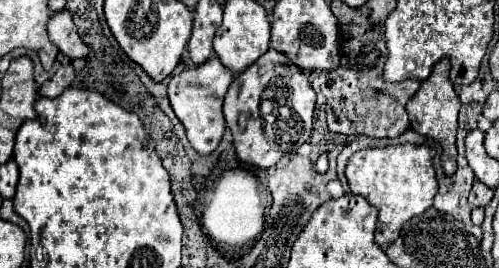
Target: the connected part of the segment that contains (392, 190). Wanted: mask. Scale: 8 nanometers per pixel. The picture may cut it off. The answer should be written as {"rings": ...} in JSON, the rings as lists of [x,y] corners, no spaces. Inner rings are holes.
{"rings":[[[404,143],[404,145],[390,145],[390,147],[378,147],[378,149],[362,149],[362,151],[356,151],[348,159],[346,179],[348,179],[350,191],[364,197],[370,205],[374,205],[378,209],[376,243],[382,249],[386,249],[400,235],[400,229],[406,221],[410,221],[414,215],[420,215],[422,211],[432,207],[432,199],[438,193],[438,181],[436,181],[436,173],[432,167],[432,155],[434,155],[434,151],[428,145]]]}

